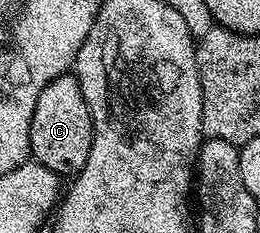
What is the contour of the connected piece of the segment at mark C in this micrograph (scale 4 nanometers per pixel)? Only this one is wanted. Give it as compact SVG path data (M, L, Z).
M74 73L57 77L49 85L45 85L45 89L41 89L29 129L34 162L45 165L45 169L57 176L74 177L79 174L85 161L89 161L91 137L94 133L89 105L81 93L79 79Z

